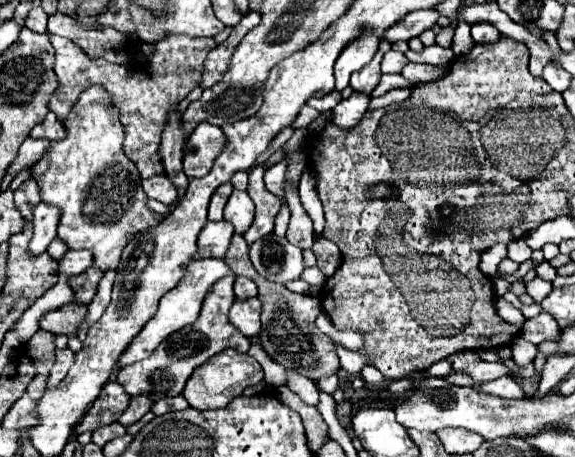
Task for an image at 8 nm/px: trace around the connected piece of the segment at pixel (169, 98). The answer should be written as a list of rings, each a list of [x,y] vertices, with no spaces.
[[[53,36],[51,44],[55,48],[55,74],[59,78],[59,90],[49,102],[49,110],[55,112],[61,120],[67,118],[79,94],[93,84],[103,84],[105,90],[113,96],[115,106],[121,114],[121,124],[125,126],[125,144],[123,150],[129,160],[139,168],[141,178],[153,178],[163,174],[163,162],[159,158],[159,142],[167,114],[183,100],[195,86],[201,84],[203,62],[209,50],[217,44],[213,38],[189,38],[189,36],[169,36],[167,40],[155,44],[155,52],[149,56],[143,70],[129,72],[125,66],[111,64],[105,58],[89,58],[77,44],[67,38]]]

